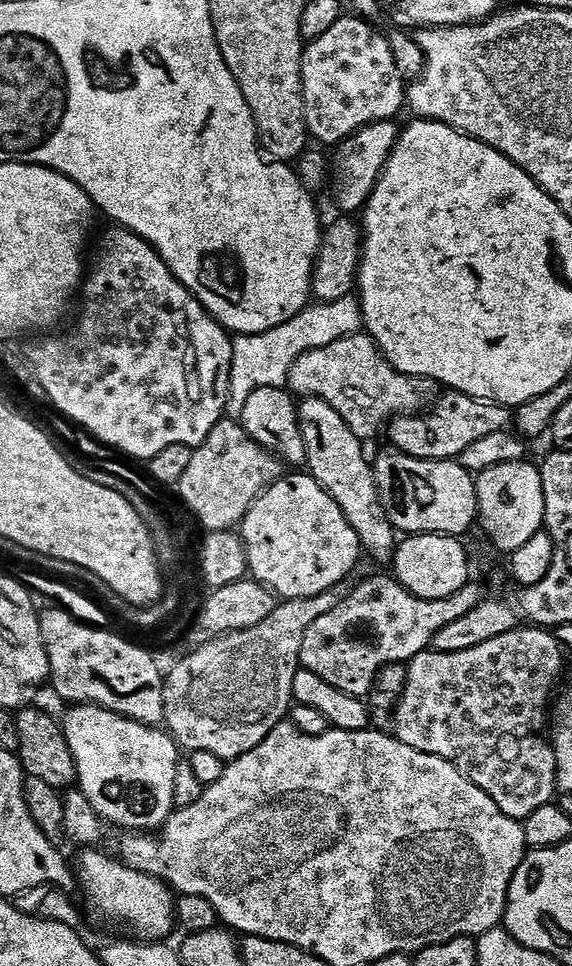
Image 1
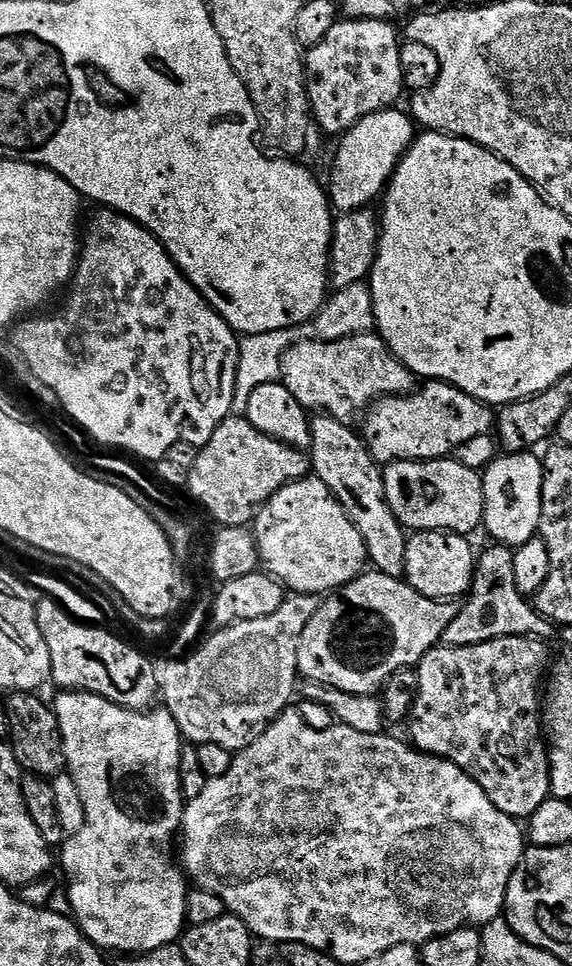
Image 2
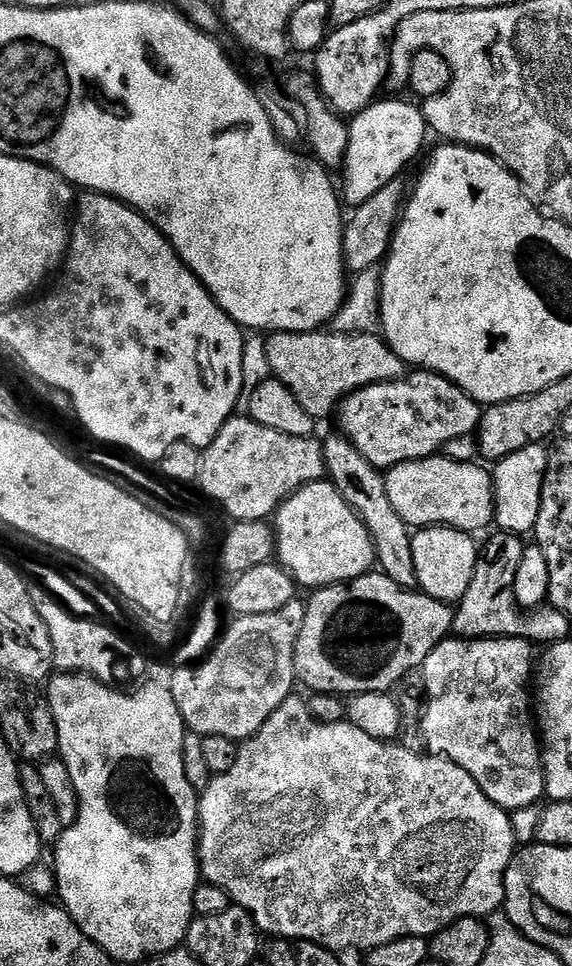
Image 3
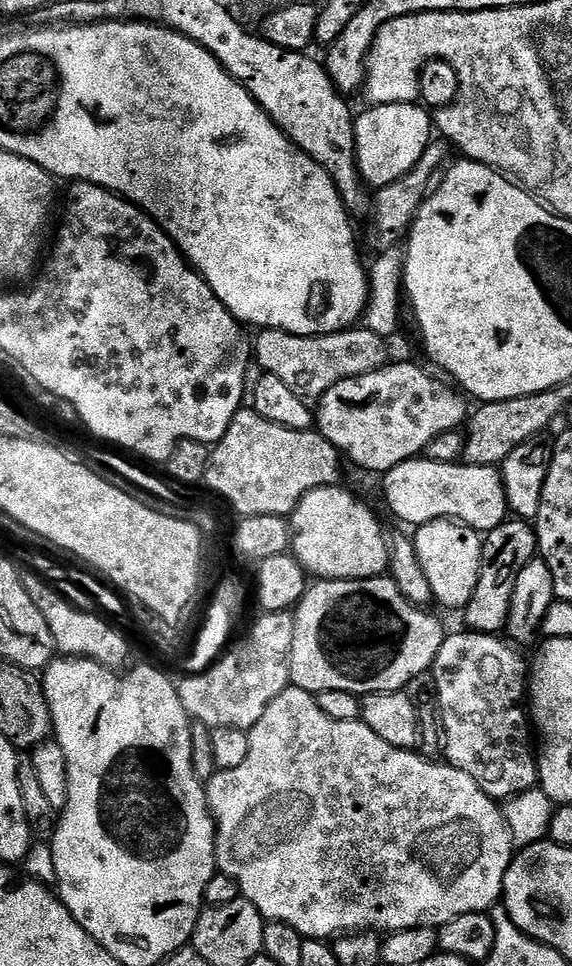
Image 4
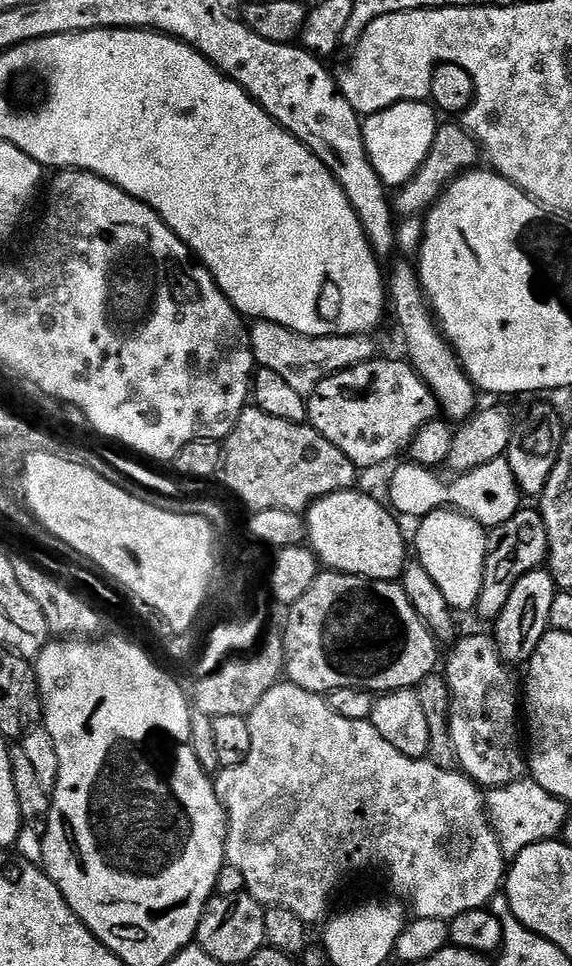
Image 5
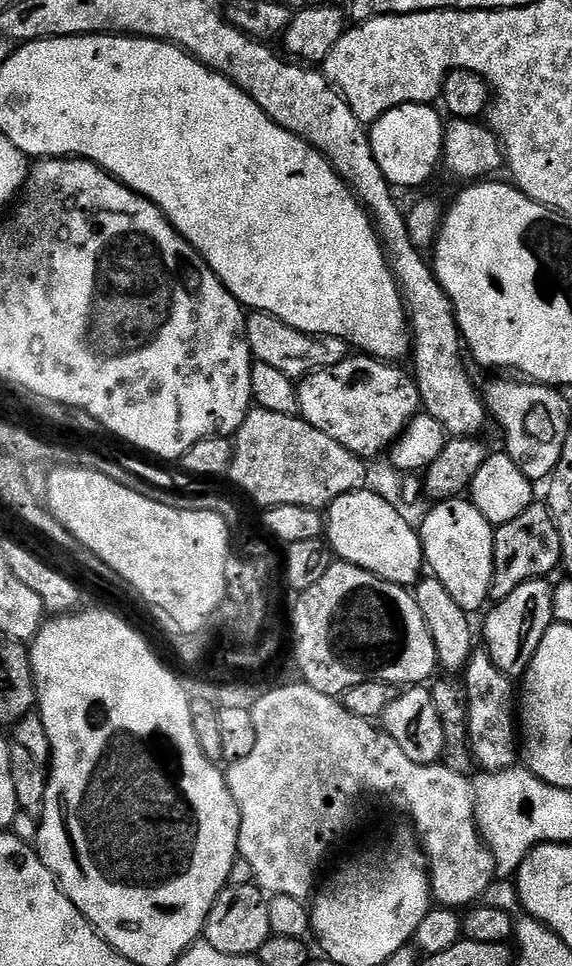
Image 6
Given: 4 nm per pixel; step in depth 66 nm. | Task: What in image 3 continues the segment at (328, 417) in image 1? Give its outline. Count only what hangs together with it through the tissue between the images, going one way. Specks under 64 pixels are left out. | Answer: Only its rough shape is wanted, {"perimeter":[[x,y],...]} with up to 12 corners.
{"perimeter":[[343,434],[323,441],[327,479],[374,542],[382,575],[415,589],[414,532],[385,473]]}

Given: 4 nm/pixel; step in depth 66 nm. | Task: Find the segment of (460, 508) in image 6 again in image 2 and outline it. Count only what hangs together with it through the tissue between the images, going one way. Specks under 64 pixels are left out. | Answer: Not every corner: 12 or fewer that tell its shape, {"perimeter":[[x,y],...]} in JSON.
{"perimeter":[[413,531],[403,579],[426,598],[471,589],[467,535]]}

